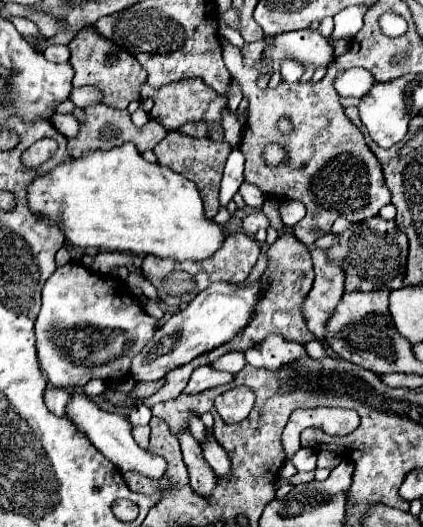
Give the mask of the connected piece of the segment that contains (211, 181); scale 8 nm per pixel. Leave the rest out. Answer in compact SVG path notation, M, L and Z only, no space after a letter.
M169 132L155 148L155 156L157 162L161 166L167 166L179 174L183 174L185 178L189 178L191 182L197 184L199 194L203 198L203 206L205 206L205 216L213 218L219 212L219 184L221 184L221 176L223 176L223 168L227 162L227 156L233 148L223 140L223 142L213 142L211 138L191 138L187 134L179 134L179 132Z

